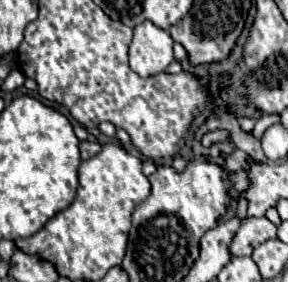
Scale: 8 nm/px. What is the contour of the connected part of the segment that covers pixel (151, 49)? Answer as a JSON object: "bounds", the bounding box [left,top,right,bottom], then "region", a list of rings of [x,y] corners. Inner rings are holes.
{"bounds":[130,22,174,76],"region":[[[142,22],[134,28],[134,38],[130,44],[130,68],[138,76],[154,76],[164,72],[174,60],[172,38],[166,30],[154,26],[152,22]]]}

